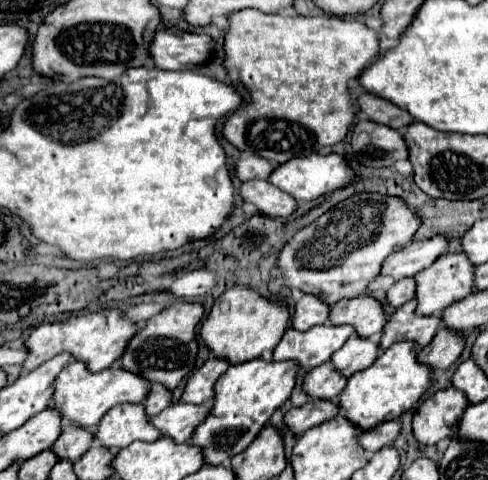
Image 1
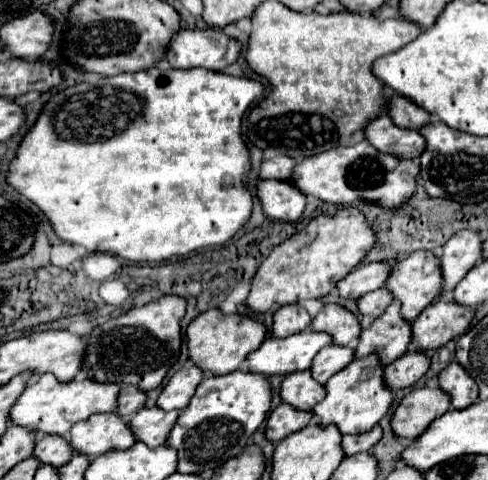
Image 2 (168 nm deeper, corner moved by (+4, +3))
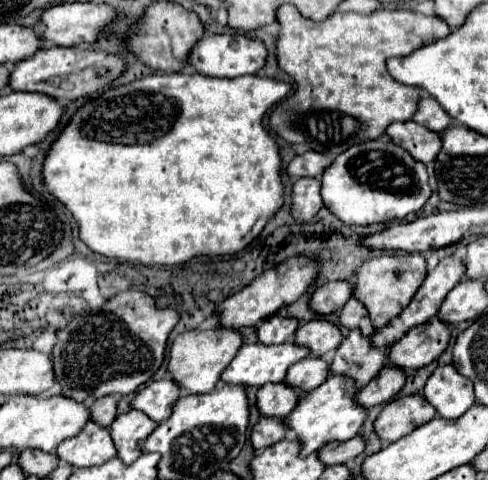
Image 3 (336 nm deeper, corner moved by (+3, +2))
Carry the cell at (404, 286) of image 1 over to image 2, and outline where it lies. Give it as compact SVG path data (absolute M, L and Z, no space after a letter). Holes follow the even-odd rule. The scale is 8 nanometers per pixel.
M376 289L372 293L366 293L360 297L358 301L358 309L364 313L364 315L374 315L374 317L380 317L384 313L384 309L394 301L392 293L388 293L388 289Z

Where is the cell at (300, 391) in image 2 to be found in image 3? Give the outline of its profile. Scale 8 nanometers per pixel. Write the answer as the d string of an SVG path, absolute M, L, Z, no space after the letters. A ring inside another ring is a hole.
M269 384L261 386L257 392L257 408L261 416L275 416L275 418L285 418L297 402L303 392L285 384Z

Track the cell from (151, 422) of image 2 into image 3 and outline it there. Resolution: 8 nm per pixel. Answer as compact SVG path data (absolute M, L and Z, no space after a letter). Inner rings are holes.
M129 410L125 414L119 414L111 424L111 438L117 446L117 458L121 458L125 464L131 464L141 456L139 440L147 438L155 430L155 422L145 418L139 410Z

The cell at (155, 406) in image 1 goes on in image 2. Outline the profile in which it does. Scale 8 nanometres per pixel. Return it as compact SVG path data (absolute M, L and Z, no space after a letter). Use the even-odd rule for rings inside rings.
M122 385L120 389L120 405L118 405L118 415L128 421L128 415L134 415L140 411L146 403L146 391L136 389L136 385Z

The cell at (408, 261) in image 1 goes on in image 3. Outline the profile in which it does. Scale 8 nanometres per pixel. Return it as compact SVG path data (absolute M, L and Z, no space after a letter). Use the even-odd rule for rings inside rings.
M327 282L319 286L309 300L309 308L315 314L331 314L339 310L353 296L353 284L349 282Z

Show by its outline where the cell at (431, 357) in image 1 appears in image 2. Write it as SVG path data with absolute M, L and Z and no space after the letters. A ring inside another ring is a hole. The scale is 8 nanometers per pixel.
M410 349L394 363L386 365L386 383L390 389L404 389L414 385L430 367L430 357L426 353L416 353L416 349Z

